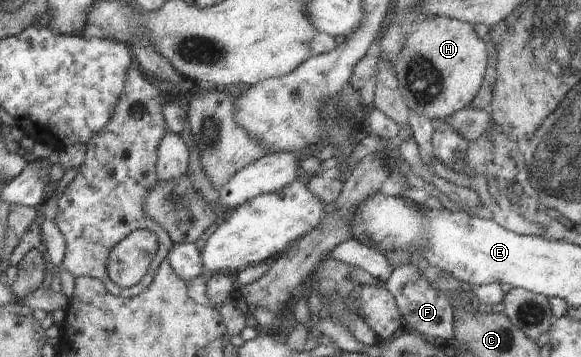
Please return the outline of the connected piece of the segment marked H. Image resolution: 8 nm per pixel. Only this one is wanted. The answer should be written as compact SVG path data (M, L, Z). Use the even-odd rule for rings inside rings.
M431 16L413 25L406 35L404 48L395 63L395 75L404 102L410 111L436 121L444 121L449 116L472 105L473 98L481 89L489 64L484 39L479 38L473 25L450 17Z

